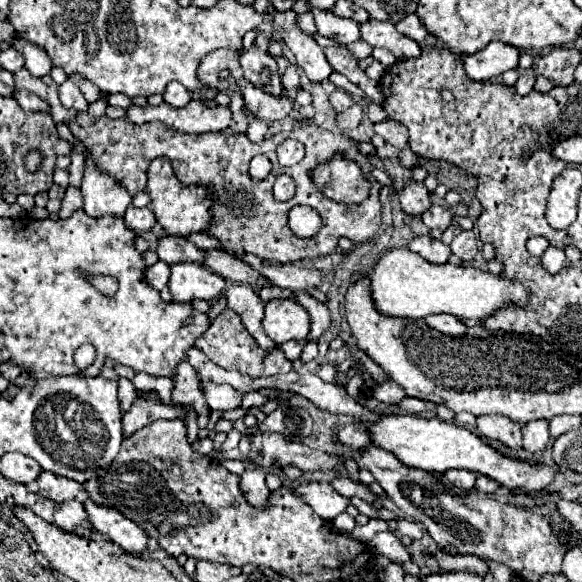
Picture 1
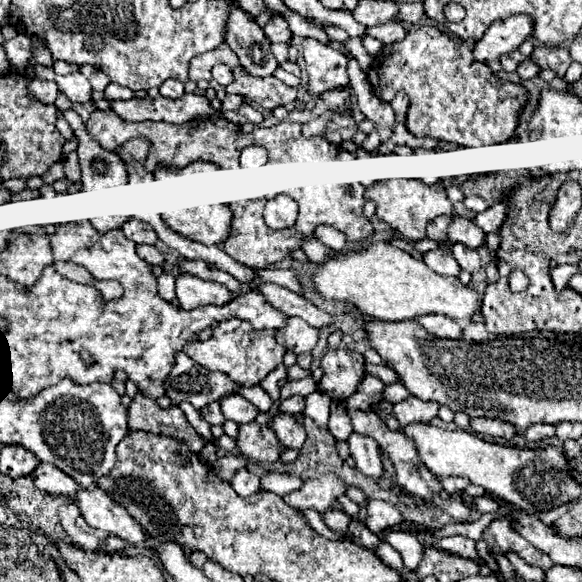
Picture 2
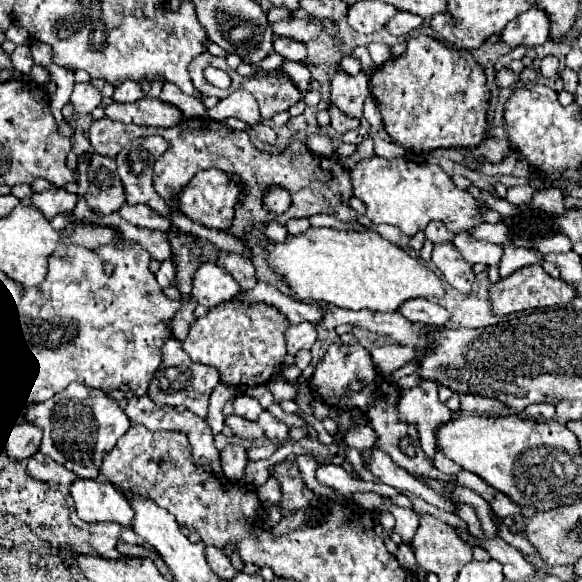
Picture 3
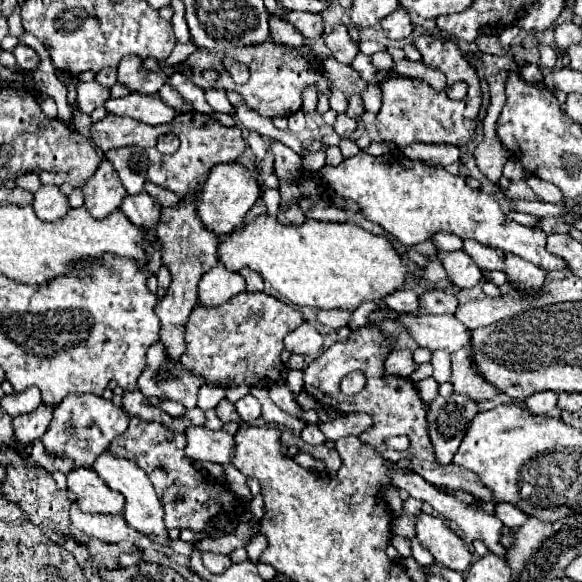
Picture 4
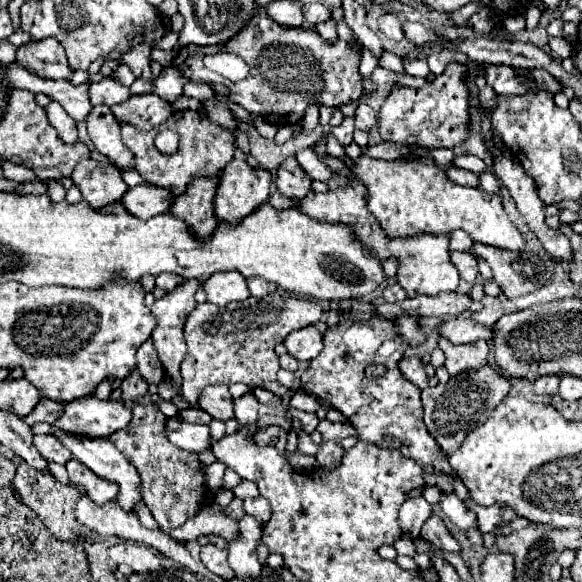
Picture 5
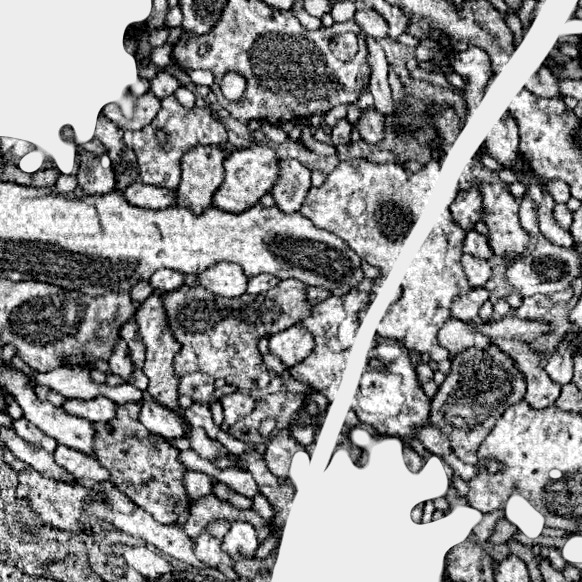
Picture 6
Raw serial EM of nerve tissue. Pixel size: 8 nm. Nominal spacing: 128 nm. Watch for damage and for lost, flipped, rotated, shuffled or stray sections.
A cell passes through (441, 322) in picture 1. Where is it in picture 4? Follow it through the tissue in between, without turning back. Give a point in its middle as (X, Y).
(406, 301)

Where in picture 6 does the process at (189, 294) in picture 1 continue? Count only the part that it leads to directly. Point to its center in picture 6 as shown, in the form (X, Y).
(224, 280)

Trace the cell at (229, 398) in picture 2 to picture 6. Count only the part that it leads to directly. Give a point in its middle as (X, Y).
(239, 405)

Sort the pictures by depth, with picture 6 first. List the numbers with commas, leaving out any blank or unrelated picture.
6, 5, 4, 3, 2, 1

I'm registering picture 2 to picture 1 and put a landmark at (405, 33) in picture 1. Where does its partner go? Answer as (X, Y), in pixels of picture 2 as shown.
(403, 20)

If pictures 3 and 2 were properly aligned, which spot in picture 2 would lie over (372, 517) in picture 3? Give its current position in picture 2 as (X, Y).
(374, 526)

